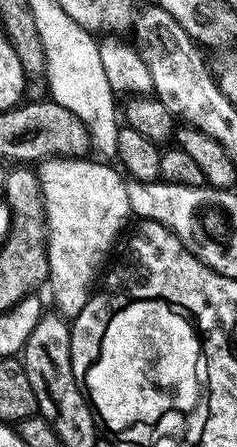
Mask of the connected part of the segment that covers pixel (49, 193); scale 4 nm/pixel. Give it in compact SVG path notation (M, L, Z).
M53 159L39 166L38 174L43 189L44 211L47 216L47 252L50 288L56 305L74 319L86 307L94 292L92 284L108 257L108 252L116 245L128 216L132 213L132 197L128 194L129 182L125 174L115 164L103 165L100 161L89 159Z

